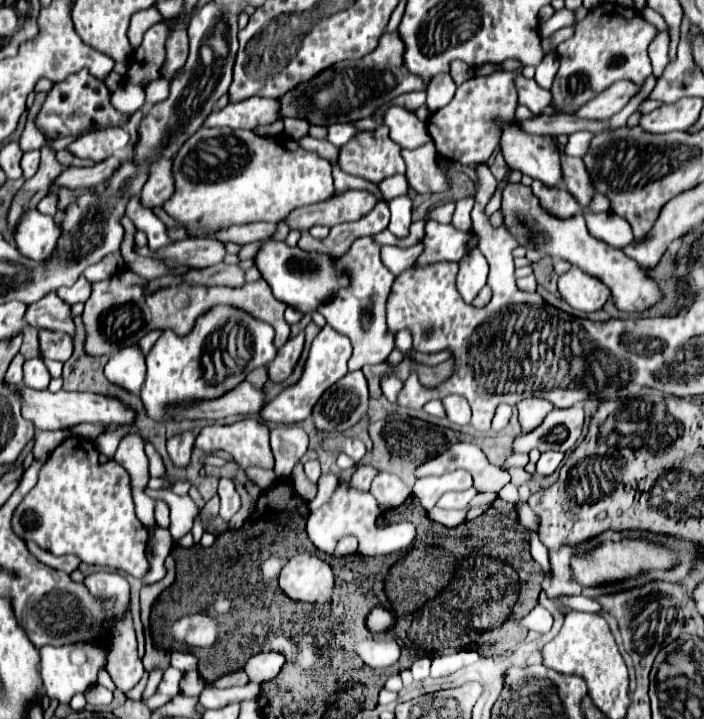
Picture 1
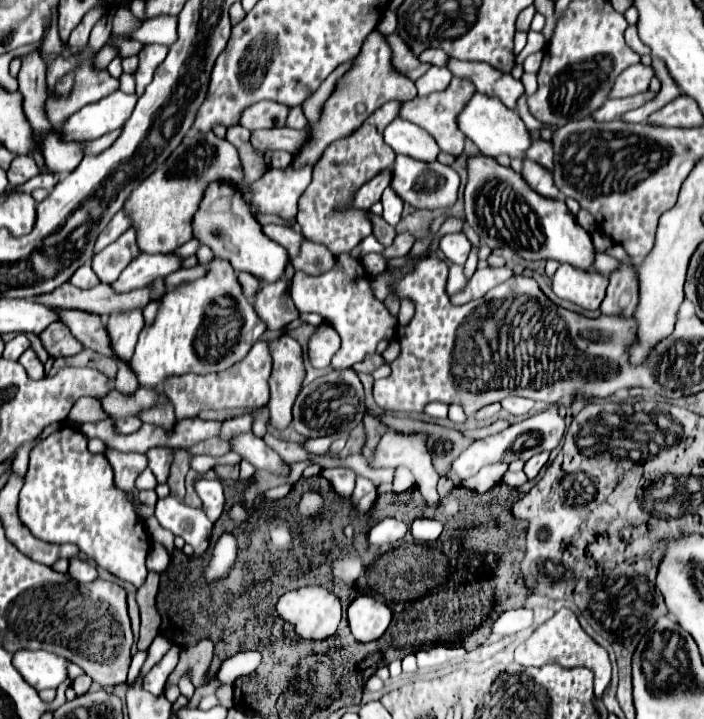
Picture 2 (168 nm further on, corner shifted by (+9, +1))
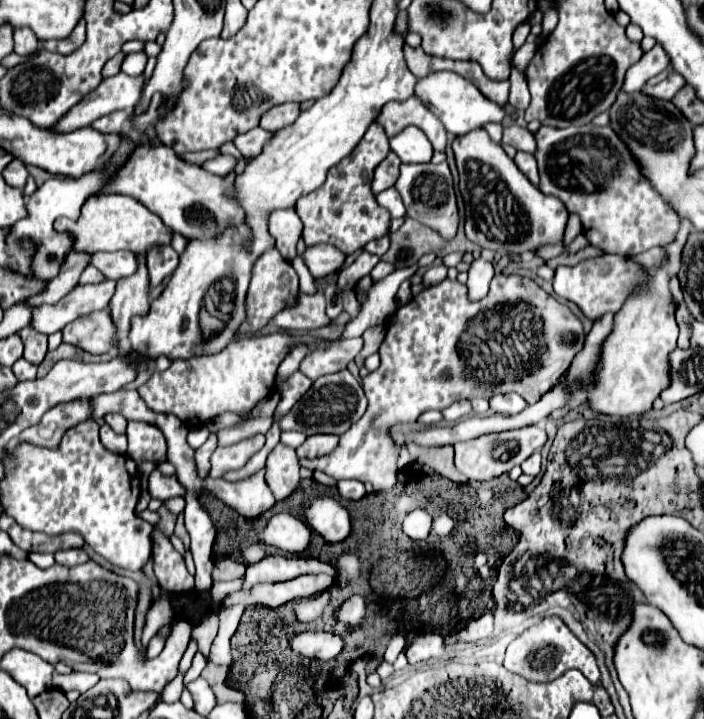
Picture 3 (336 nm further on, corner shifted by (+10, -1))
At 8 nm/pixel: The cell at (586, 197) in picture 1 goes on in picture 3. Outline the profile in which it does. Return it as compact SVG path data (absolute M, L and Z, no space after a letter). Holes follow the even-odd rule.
M521 126L505 128L505 130L503 130L503 144L509 144L509 146L513 146L515 150L529 152L529 154L533 154L533 152L537 150L535 136L533 136L527 128L521 128Z

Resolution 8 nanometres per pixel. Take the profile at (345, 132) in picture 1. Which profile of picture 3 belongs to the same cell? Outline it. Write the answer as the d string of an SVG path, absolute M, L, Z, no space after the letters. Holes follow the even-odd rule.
M253 128L245 134L239 134L233 144L239 148L239 152L243 156L259 156L263 152L263 146L273 138L273 132L261 130L261 128Z

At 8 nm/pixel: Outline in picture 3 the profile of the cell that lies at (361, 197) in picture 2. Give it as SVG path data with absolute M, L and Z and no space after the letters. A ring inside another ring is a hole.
M389 152L389 156L375 168L375 178L373 178L373 184L371 184L371 190L373 190L375 196L379 192L391 188L397 182L399 166L401 166L401 160L397 158L397 154Z

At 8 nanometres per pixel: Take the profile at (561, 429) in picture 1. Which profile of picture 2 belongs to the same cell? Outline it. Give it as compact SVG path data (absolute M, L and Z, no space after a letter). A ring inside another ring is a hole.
M552 406L552 408L548 408L548 410L540 412L540 414L534 414L534 416L526 418L526 420L522 420L522 422L512 424L510 428L506 428L504 432L500 432L500 434L496 434L496 436L488 436L488 438L484 438L484 440L472 442L472 444L454 460L452 468L454 468L454 472L456 472L462 480L466 480L466 478L474 476L474 474L476 474L482 466L486 466L486 464L512 462L512 460L516 460L516 458L528 460L528 458L532 458L532 456L538 454L538 452L544 452L544 450L550 452L550 450L554 450L554 448L560 444L560 440L562 440L562 436L564 436L564 430L566 430L566 424L564 424L564 420L558 416L558 408Z

